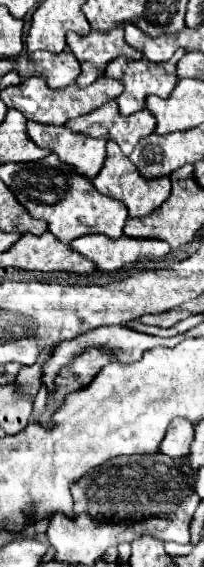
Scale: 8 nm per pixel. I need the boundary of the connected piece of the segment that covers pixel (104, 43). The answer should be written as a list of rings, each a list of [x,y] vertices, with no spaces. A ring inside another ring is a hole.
[[[110,30],[106,34],[88,34],[88,36],[78,36],[78,34],[66,34],[66,44],[70,52],[78,58],[82,72],[76,80],[80,88],[90,86],[94,80],[98,80],[104,74],[104,68],[108,62],[112,62],[118,56],[126,56],[132,60],[142,58],[138,50],[134,50],[126,40],[124,40],[124,30]]]

